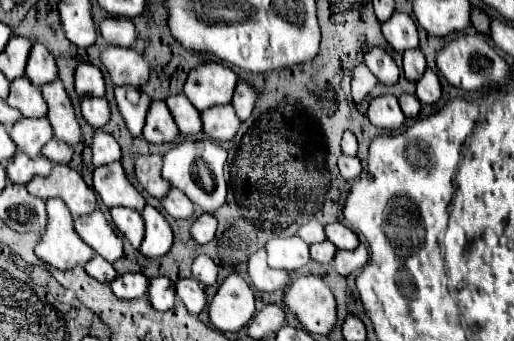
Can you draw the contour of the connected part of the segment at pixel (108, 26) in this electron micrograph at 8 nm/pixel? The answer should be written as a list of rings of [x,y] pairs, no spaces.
[[[110,16],[100,22],[98,30],[100,30],[102,38],[114,46],[132,46],[138,40],[138,32],[136,32],[132,20],[128,20],[128,18]]]

